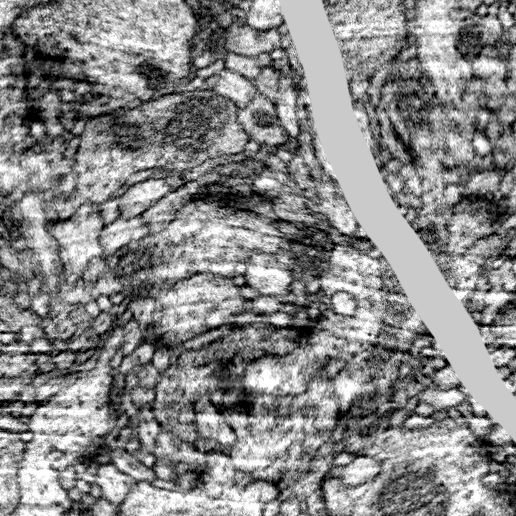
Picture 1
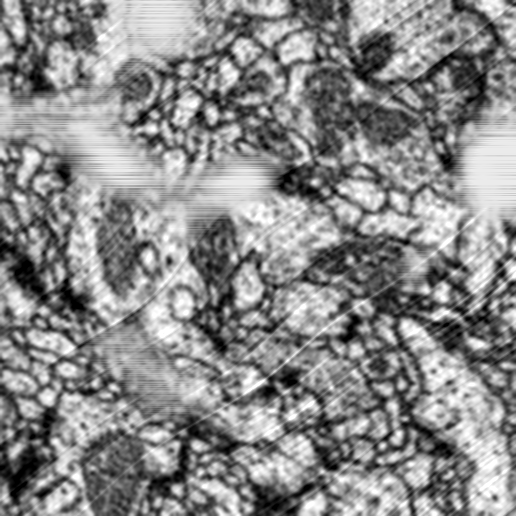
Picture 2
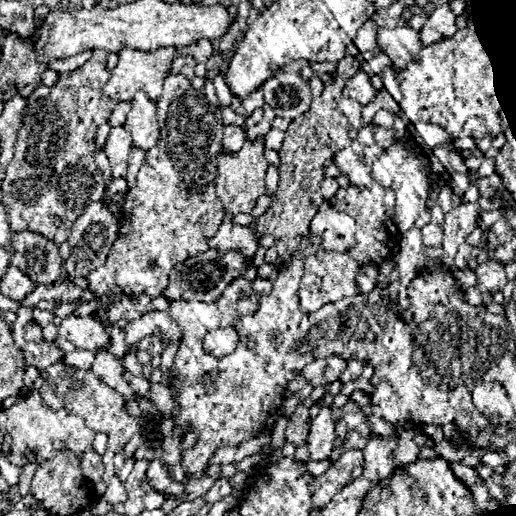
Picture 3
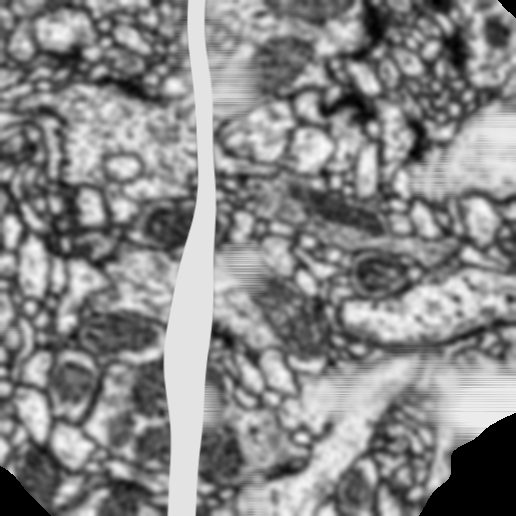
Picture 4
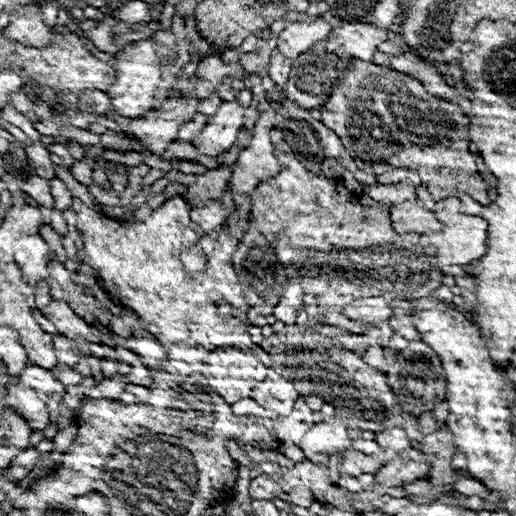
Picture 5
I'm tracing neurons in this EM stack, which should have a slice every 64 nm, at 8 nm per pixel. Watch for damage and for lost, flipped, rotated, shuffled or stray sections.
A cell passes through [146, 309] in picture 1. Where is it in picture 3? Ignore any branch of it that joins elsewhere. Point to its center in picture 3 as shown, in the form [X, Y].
[234, 135]

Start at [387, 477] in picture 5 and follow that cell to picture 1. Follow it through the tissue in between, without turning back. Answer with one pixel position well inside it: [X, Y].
[148, 427]

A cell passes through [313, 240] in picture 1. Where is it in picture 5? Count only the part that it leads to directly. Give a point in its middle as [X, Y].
[263, 284]

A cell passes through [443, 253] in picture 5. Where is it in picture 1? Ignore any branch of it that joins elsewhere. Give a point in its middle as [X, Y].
[78, 242]

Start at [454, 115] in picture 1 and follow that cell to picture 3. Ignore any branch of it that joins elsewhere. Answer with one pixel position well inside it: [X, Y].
[105, 410]

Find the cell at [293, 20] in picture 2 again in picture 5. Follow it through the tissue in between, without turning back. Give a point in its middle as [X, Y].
[294, 39]

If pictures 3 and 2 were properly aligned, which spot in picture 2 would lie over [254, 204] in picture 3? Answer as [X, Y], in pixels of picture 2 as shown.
[277, 320]

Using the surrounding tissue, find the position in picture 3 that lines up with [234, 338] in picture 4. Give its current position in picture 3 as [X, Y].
[129, 192]

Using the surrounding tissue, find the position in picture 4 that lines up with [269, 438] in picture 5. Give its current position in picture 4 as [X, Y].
[349, 110]

